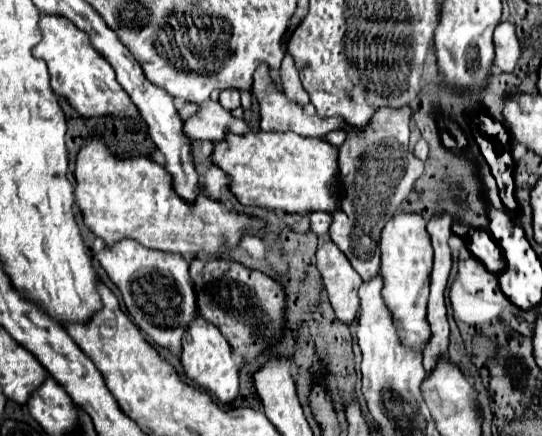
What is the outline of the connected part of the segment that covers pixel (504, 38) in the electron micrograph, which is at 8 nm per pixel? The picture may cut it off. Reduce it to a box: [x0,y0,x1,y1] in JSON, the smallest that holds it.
[494,21,522,73]

